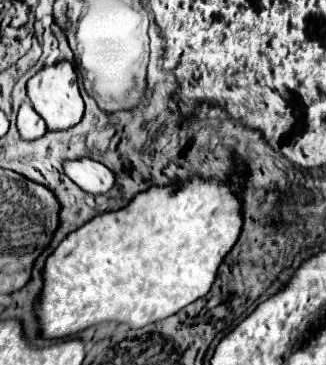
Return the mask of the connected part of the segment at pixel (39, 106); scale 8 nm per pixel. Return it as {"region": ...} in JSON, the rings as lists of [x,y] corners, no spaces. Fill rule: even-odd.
{"region":[[[62,60],[58,64],[44,66],[40,72],[36,72],[28,80],[26,90],[28,90],[28,98],[32,100],[36,112],[40,112],[40,116],[46,120],[48,130],[66,130],[82,120],[84,100],[78,92],[78,80],[76,80],[76,70],[72,62]]]}

